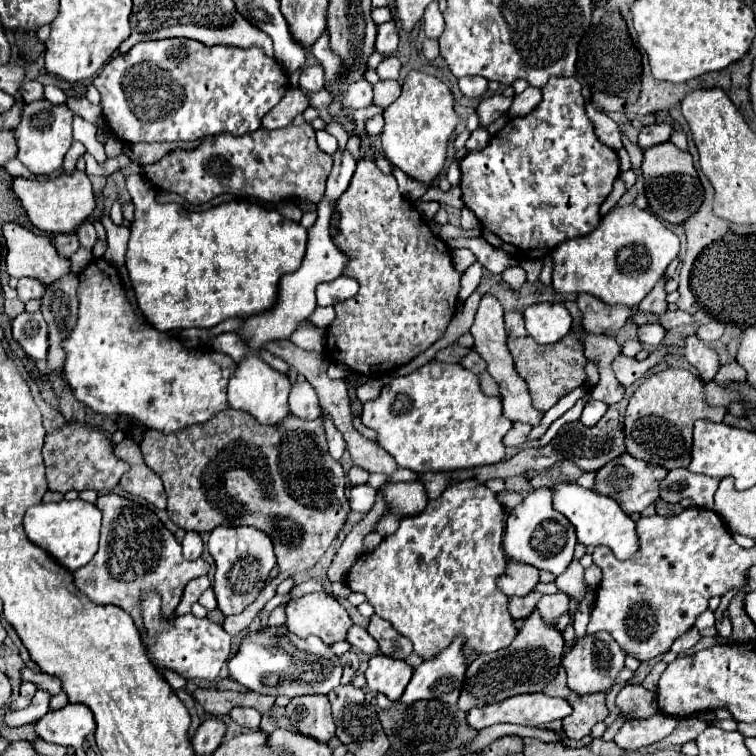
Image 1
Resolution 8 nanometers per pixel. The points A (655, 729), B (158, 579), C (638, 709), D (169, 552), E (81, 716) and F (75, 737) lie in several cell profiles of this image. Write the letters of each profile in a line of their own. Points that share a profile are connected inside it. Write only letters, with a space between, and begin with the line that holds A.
A
B D
C
E F

